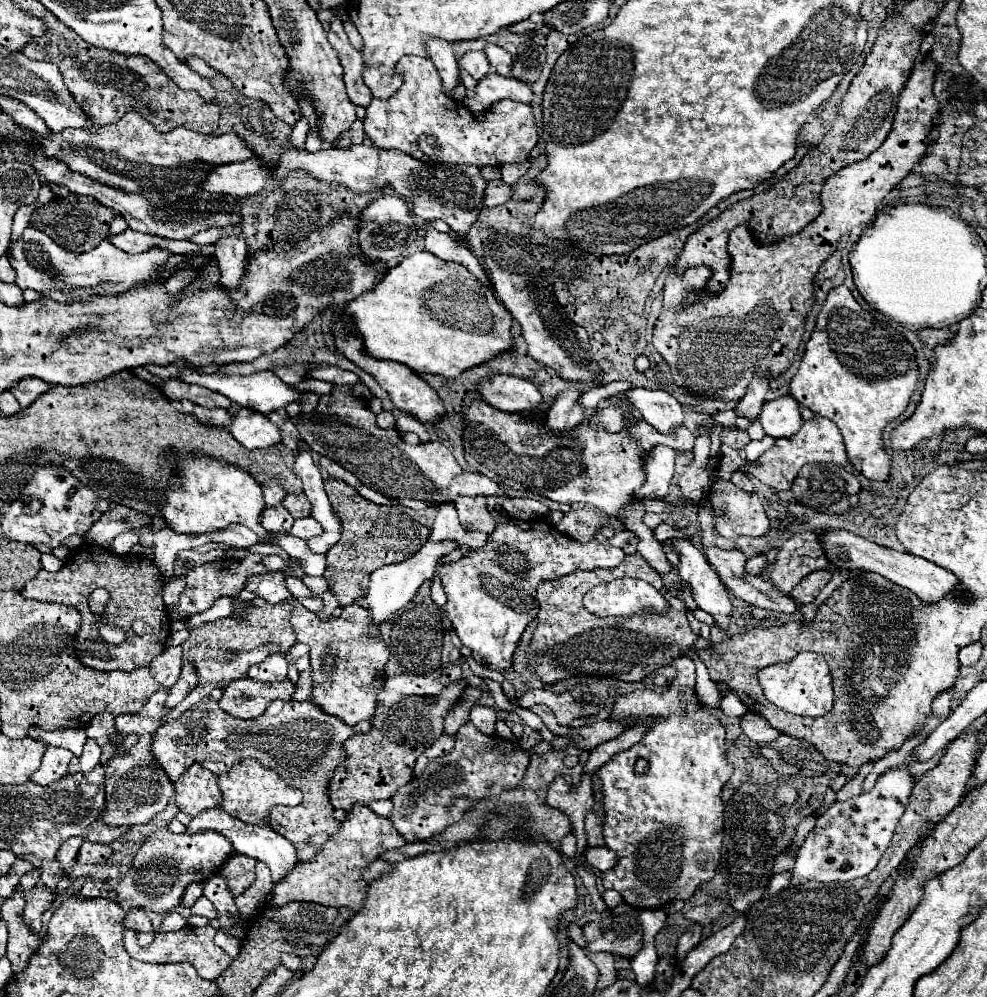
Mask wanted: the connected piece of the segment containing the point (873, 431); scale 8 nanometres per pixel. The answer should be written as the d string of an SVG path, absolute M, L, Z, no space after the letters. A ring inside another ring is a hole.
M837 286L817 316L817 326L789 388L797 402L839 426L847 460L859 474L885 482L893 464L885 452L883 430L907 408L917 378L919 366L913 346L885 320L865 312L847 286ZM885 370L907 370L907 374L885 378Z

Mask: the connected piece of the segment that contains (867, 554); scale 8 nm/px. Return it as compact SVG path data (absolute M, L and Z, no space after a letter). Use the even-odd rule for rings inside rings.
M827 530L821 536L821 542L825 546L825 554L831 562L831 570L839 570L839 568L861 568L861 570L871 570L877 572L881 576L885 576L887 580L895 582L897 586L903 586L907 590L911 590L913 594L917 594L921 600L935 604L941 598L945 598L947 594L957 594L957 596L965 596L965 588L961 586L961 582L957 582L957 576L925 558L913 556L913 554L901 554L897 550L891 548L883 548L871 540L865 540L861 536L855 536L847 530Z

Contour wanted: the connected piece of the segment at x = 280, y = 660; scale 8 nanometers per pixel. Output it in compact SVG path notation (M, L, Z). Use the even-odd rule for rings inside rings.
M273 654L265 662L251 666L247 676L261 682L283 682L287 678L287 660L283 654Z

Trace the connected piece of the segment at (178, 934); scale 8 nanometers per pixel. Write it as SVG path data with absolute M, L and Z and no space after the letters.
M207 924L207 926L201 926L201 928L185 926L185 928L173 930L173 932L159 932L157 938L149 946L139 946L137 940L135 940L133 930L125 930L123 940L125 940L125 950L139 962L159 962L159 964L191 962L201 978L217 980L227 970L227 966L231 964L231 956L213 942L213 936L215 936L215 928L211 928Z

